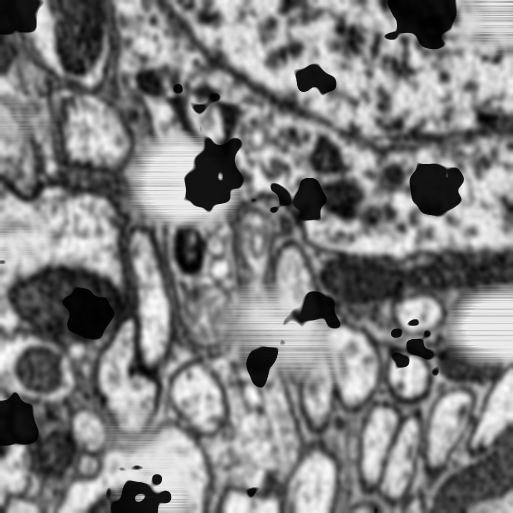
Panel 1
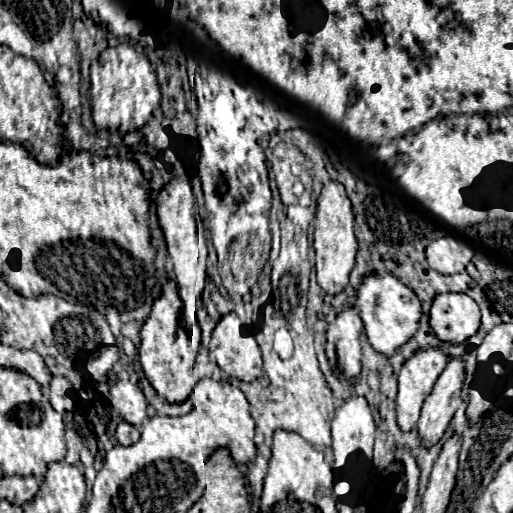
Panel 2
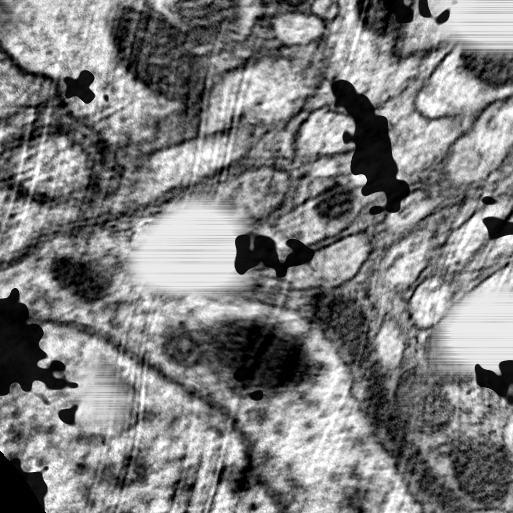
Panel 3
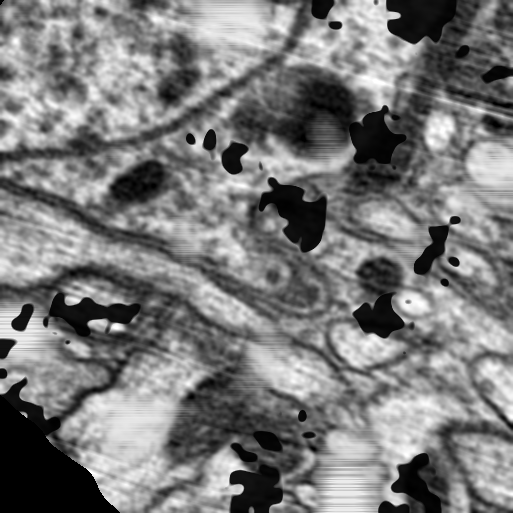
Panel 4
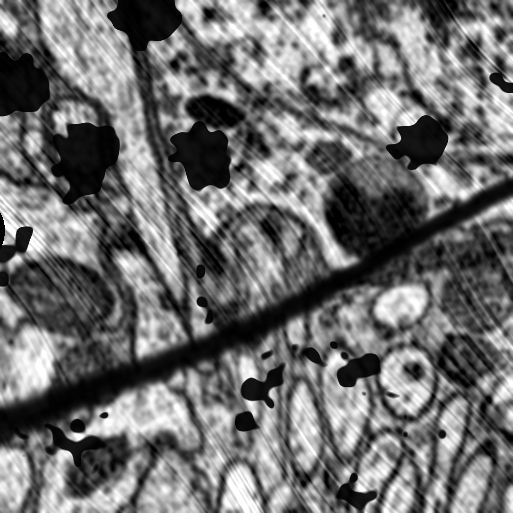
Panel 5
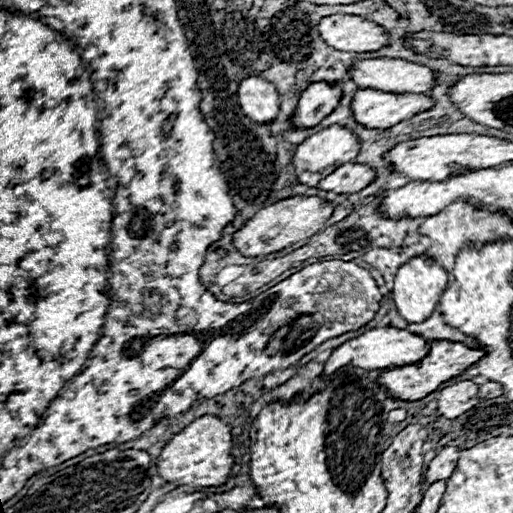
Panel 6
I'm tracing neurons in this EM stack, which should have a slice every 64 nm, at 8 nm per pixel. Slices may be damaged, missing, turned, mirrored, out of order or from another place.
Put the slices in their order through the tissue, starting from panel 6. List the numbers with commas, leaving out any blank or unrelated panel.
6, 1, 2, 3, 4, 5

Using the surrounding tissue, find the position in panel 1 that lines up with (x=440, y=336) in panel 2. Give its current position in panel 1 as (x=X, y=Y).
(x=394, y=402)

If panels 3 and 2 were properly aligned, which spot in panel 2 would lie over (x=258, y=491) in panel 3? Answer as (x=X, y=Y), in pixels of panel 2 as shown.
(x=468, y=108)

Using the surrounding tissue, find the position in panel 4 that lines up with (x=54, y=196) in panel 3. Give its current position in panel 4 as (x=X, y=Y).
(x=105, y=271)

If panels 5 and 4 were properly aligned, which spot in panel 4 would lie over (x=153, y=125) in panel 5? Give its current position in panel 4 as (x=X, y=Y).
(x=120, y=235)

